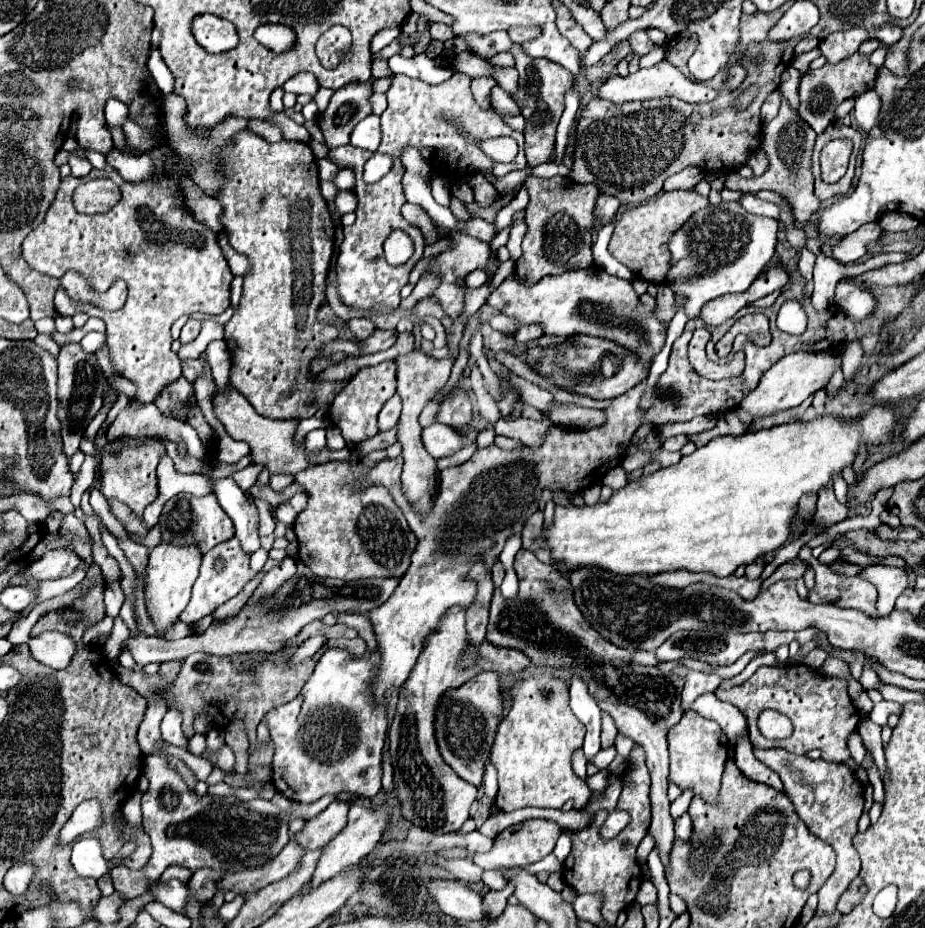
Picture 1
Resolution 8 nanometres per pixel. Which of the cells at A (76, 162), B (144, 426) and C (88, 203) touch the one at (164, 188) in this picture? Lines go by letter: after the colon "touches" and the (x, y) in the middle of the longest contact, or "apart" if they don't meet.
A: touches (82, 176)
B: touches (141, 401)
C: touches (88, 181)

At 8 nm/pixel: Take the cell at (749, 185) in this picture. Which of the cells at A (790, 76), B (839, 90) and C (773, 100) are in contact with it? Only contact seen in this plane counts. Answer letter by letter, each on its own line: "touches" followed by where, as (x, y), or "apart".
A: touches (787, 101)
B: touches (806, 121)
C: touches (778, 109)

